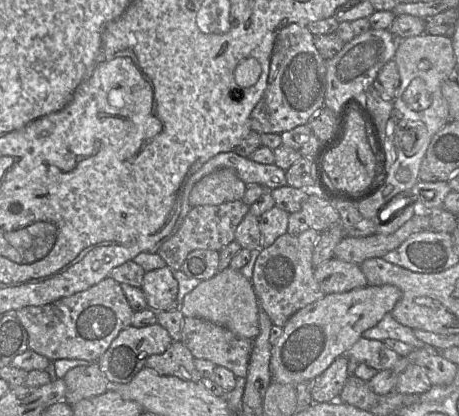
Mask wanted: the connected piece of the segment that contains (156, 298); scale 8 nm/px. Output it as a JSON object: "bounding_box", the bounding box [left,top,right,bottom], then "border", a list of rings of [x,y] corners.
{"bounding_box":[141,267,178,313],"border":[[[169,267],[145,272],[141,289],[148,308],[156,313],[178,309],[178,282]]]}

